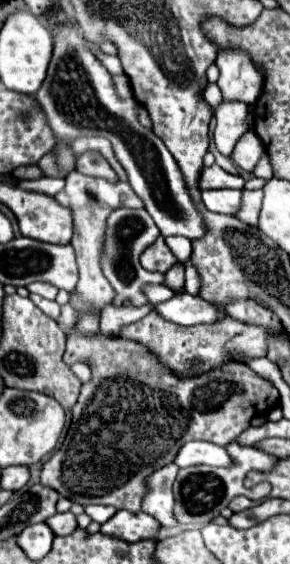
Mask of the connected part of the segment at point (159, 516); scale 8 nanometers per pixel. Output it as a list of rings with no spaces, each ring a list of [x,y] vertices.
[[[168,464],[166,468],[154,472],[148,480],[150,492],[142,502],[142,510],[152,514],[166,528],[174,528],[178,524],[174,516],[174,496],[172,496],[172,482],[174,476],[178,476],[178,470],[180,468],[176,464]]]

